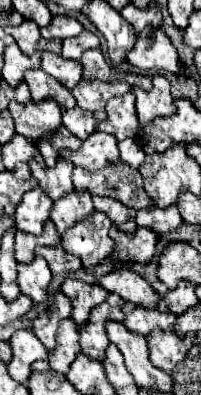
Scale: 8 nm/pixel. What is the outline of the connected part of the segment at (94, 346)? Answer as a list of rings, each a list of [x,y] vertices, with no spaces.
[[[104,301],[102,305],[96,305],[96,307],[90,311],[88,323],[82,325],[82,327],[78,327],[82,353],[86,353],[88,357],[98,359],[98,361],[104,359],[104,351],[106,351],[106,347],[110,345],[108,335],[106,335],[106,329],[104,329],[104,323],[106,323],[108,319],[122,321],[122,319],[124,319],[124,313],[122,313],[120,307],[114,307],[114,305],[110,305],[108,301]]]

